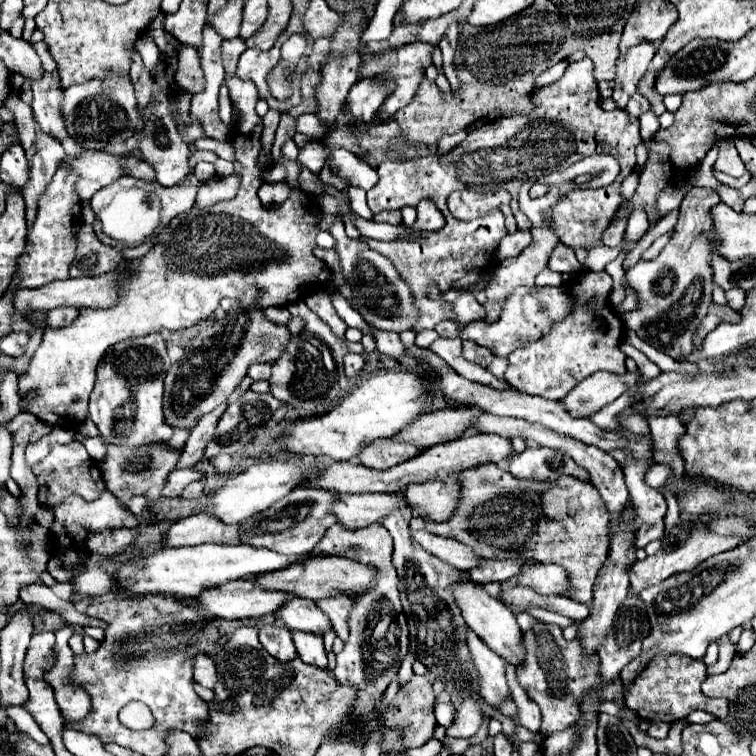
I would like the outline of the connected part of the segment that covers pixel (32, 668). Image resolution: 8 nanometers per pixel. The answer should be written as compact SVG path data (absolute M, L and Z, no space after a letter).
M38 633L38 635L32 637L30 647L28 647L28 651L26 651L24 677L44 681L44 675L46 675L46 673L54 667L54 663L56 663L54 643L56 643L54 633Z

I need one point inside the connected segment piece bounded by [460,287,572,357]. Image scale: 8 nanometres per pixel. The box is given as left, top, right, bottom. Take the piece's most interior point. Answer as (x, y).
(529, 311)

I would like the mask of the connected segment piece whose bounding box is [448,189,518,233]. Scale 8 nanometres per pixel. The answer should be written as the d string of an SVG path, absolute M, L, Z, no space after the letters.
M504 189L498 191L454 191L448 197L448 209L456 219L476 219L490 209L500 209L504 213L508 233L514 233L516 221L510 211L510 193Z

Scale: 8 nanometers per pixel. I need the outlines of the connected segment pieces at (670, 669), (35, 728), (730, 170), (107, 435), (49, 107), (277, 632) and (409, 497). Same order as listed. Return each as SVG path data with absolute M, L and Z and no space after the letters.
M658 653L650 663L644 667L644 671L632 679L632 685L624 691L624 697L628 699L628 707L646 721L664 721L674 723L684 719L688 713L702 709L712 713L720 721L728 721L728 700L725 698L710 699L700 691L702 681L706 679L706 665L702 661L688 659L684 655L664 655Z
M10 707L8 711L6 711L6 715L16 723L16 727L24 733L24 735L28 735L30 739L34 739L36 743L40 743L40 745L50 745L50 739L46 737L46 733L40 729L40 725L34 721L34 717L26 711L26 709L22 709L22 707Z
M720 139L718 141L718 159L714 163L714 169L720 173L728 173L732 177L742 177L744 163L734 147L734 139Z
M160 333L146 335L140 339L128 339L108 349L108 355L102 359L100 367L96 369L98 377L94 391L90 395L90 417L108 443L140 447L142 443L166 443L172 437L172 427L166 423L162 411L162 391L168 369L170 369L170 359L166 353L166 343Z
M34 43L34 49L42 61L44 75L40 79L32 81L32 93L34 93L34 119L40 125L42 131L48 131L50 135L56 135L56 139L66 139L66 127L64 119L60 115L60 99L62 99L62 89L60 89L60 79L56 75L56 63L52 55L48 55L48 47L44 43Z
M262 625L258 627L258 635L260 635L260 643L272 657L280 661L288 661L296 657L296 647L292 643L292 633L288 627Z
M454 475L438 477L426 483L412 483L404 489L404 497L412 511L422 511L424 521L444 521L456 509L460 483Z

